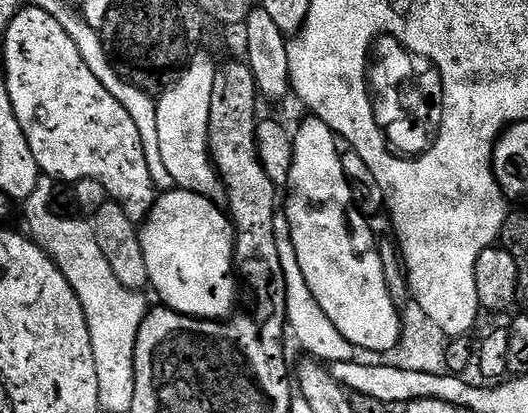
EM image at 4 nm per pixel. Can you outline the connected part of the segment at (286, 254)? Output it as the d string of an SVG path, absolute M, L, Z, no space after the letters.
M281 210L275 214L274 238L286 280L286 318L287 328L291 336L294 336L301 343L301 348L305 354L314 360L334 364L354 359L353 344L338 337L331 318L327 318L327 314L323 314L319 302L315 302L315 294L311 294L311 290L307 290L307 278L303 278L303 270L299 270L299 262L295 258L291 226L287 222L284 211Z

